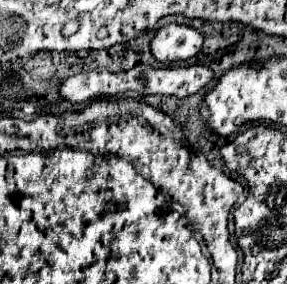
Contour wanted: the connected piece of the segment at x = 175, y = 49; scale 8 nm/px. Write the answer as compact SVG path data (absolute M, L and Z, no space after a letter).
M169 24L161 28L151 40L151 52L159 62L193 58L203 46L204 37L195 28Z

